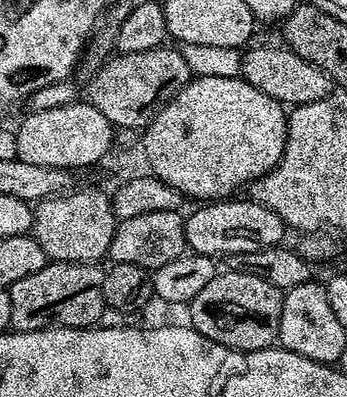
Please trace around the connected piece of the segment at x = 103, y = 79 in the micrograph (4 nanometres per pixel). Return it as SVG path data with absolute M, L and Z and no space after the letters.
M170 47L140 50L140 54L118 52L111 55L89 77L88 103L96 106L96 110L100 110L100 114L104 114L104 118L108 118L115 129L145 129L155 114L192 79L188 62L182 57L181 51L177 47Z

